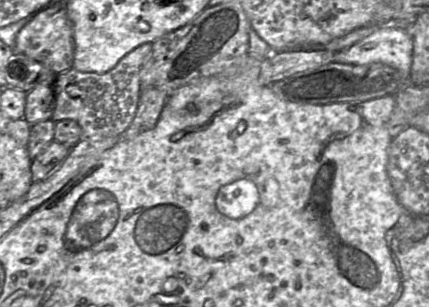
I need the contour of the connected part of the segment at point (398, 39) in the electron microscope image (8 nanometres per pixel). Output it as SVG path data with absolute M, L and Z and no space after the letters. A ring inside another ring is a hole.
M390 24L366 36L350 47L335 53L334 62L369 64L382 62L395 68L404 82L410 81L413 39L409 26Z

